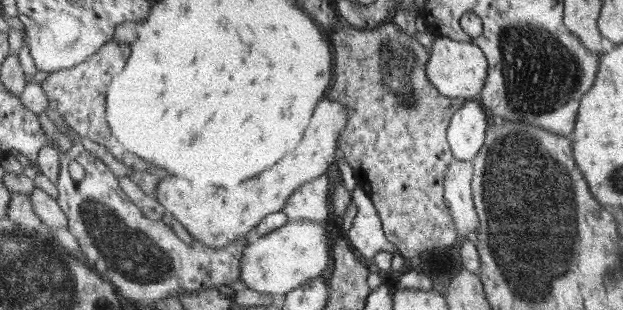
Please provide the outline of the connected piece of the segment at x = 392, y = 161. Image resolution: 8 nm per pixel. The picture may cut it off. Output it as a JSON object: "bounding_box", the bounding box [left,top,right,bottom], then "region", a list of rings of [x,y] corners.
{"bounding_box":[327,21,464,257],"region":[[[390,21],[379,28],[366,29],[364,33],[358,33],[354,29],[340,29],[340,31],[334,33],[334,41],[332,43],[336,47],[335,77],[327,97],[343,103],[349,109],[348,125],[339,137],[339,149],[344,154],[346,161],[350,163],[355,179],[359,182],[360,187],[372,198],[372,202],[374,202],[374,206],[376,206],[376,210],[378,210],[379,216],[383,221],[383,230],[386,238],[395,246],[396,252],[400,253],[403,257],[416,257],[416,255],[420,255],[426,249],[454,245],[458,241],[459,233],[453,218],[453,213],[447,203],[445,192],[447,171],[451,168],[450,165],[456,157],[447,138],[447,133],[452,117],[463,107],[464,100],[461,98],[446,97],[430,81],[427,74],[427,63],[430,61],[431,50],[426,49],[416,39],[416,30],[411,25],[405,31],[400,30],[397,24]]]}

